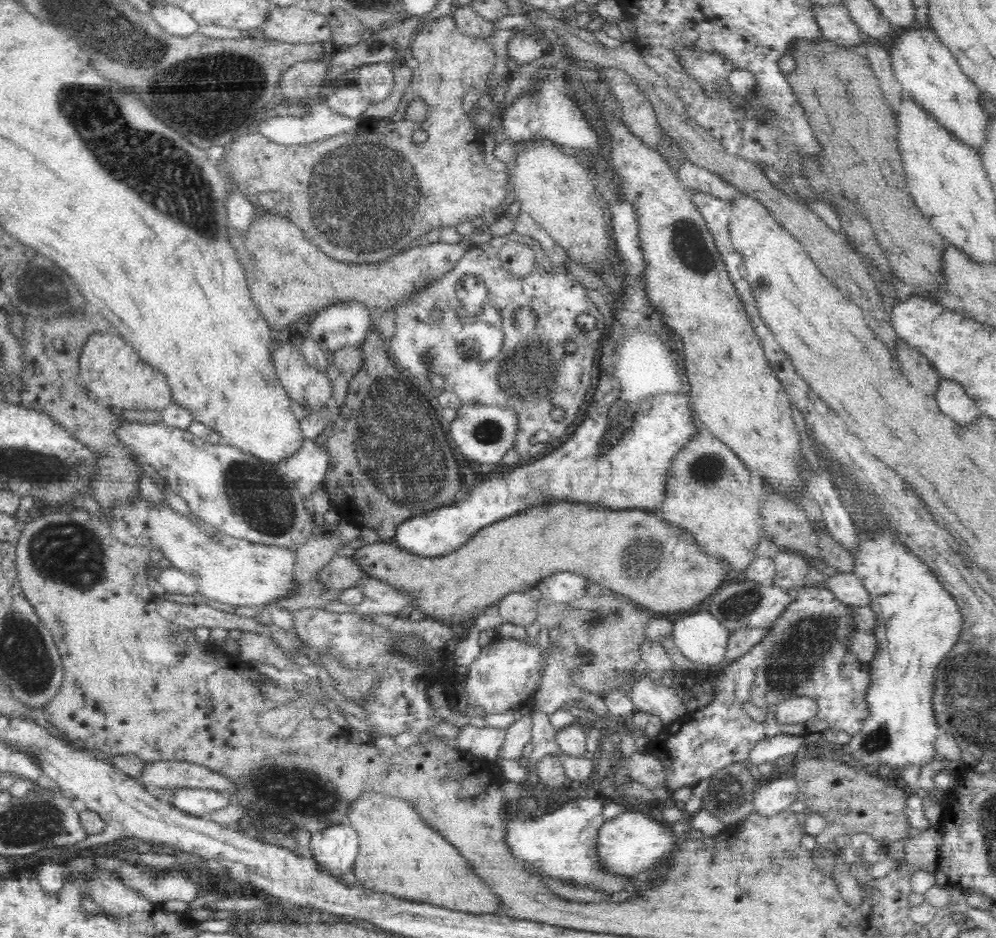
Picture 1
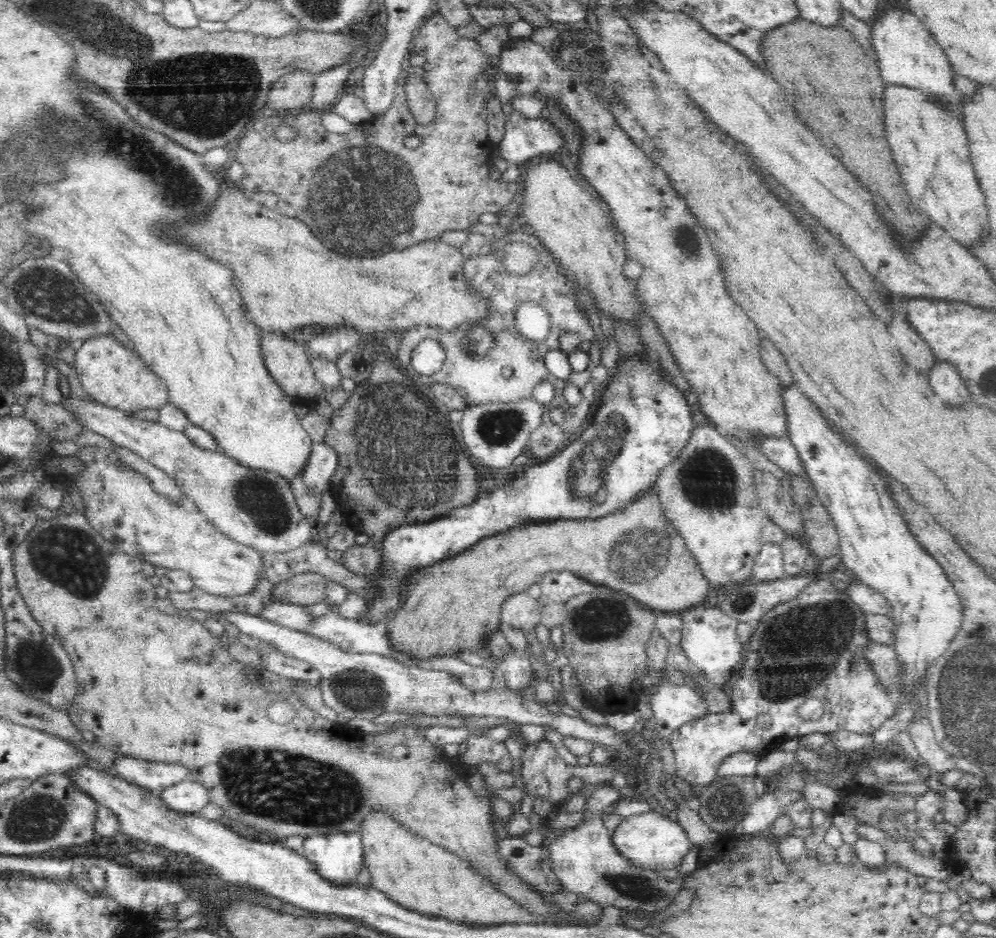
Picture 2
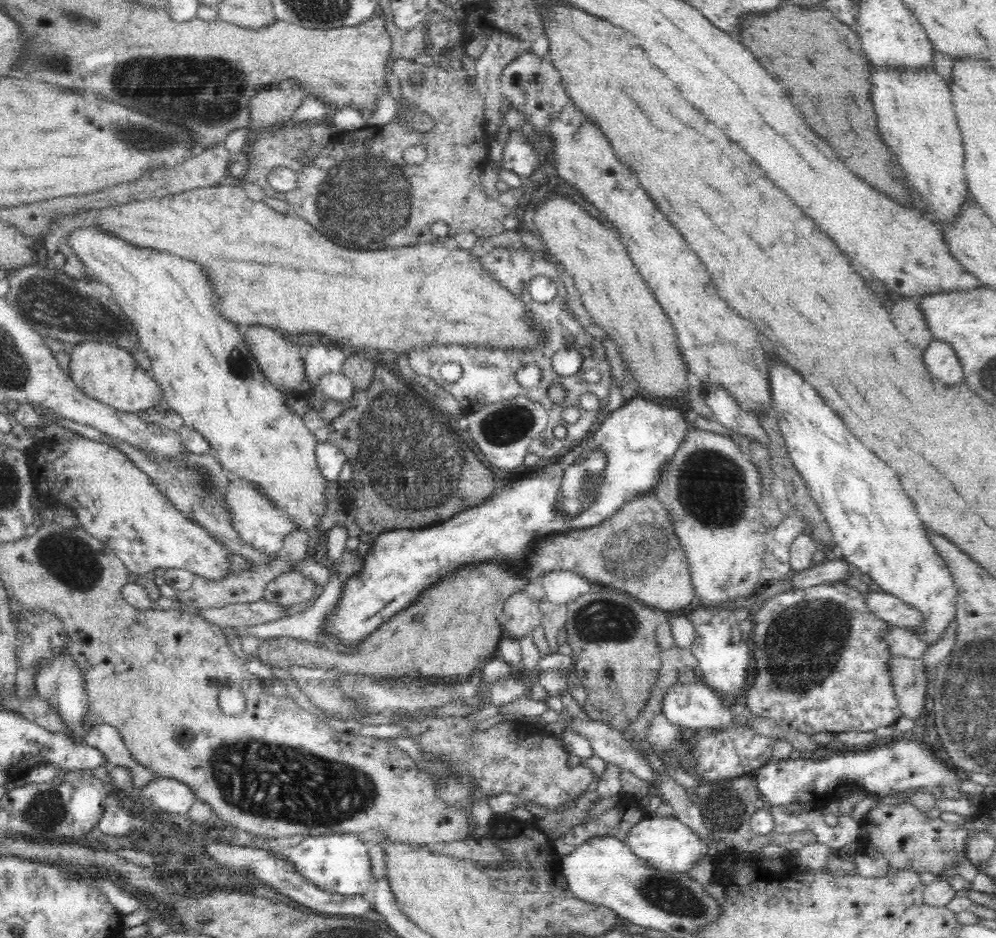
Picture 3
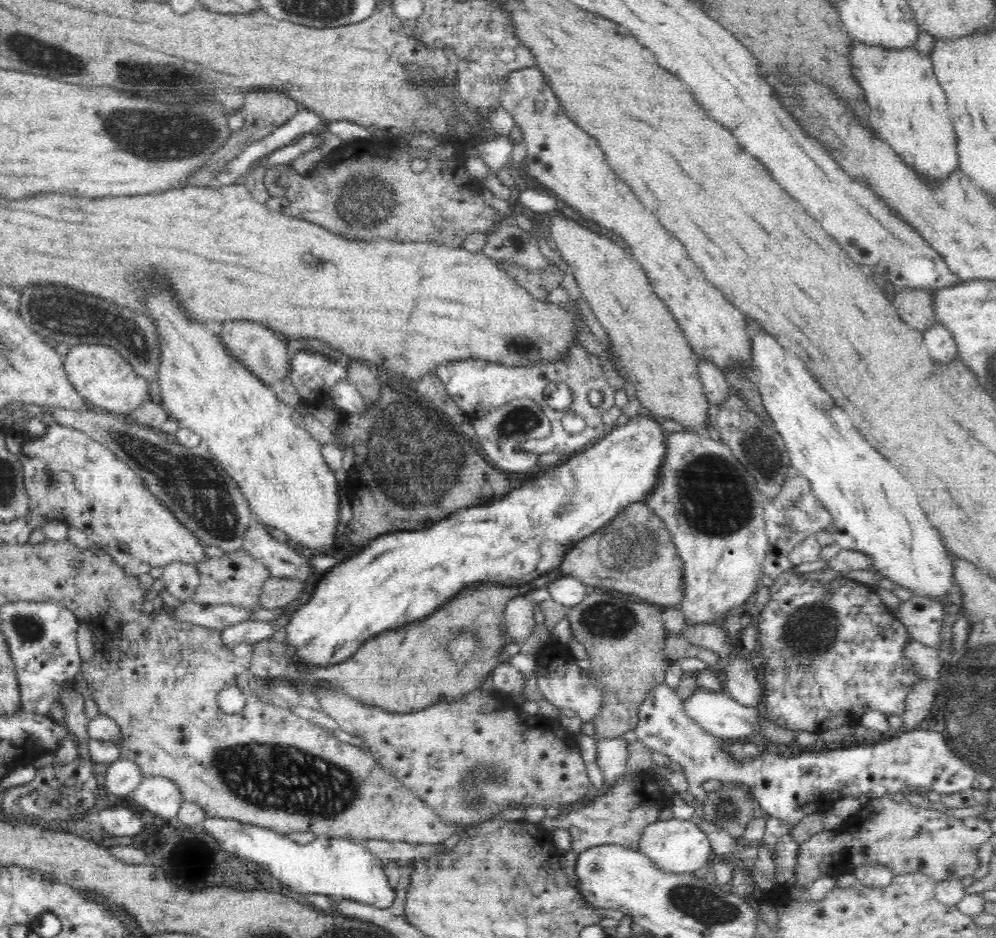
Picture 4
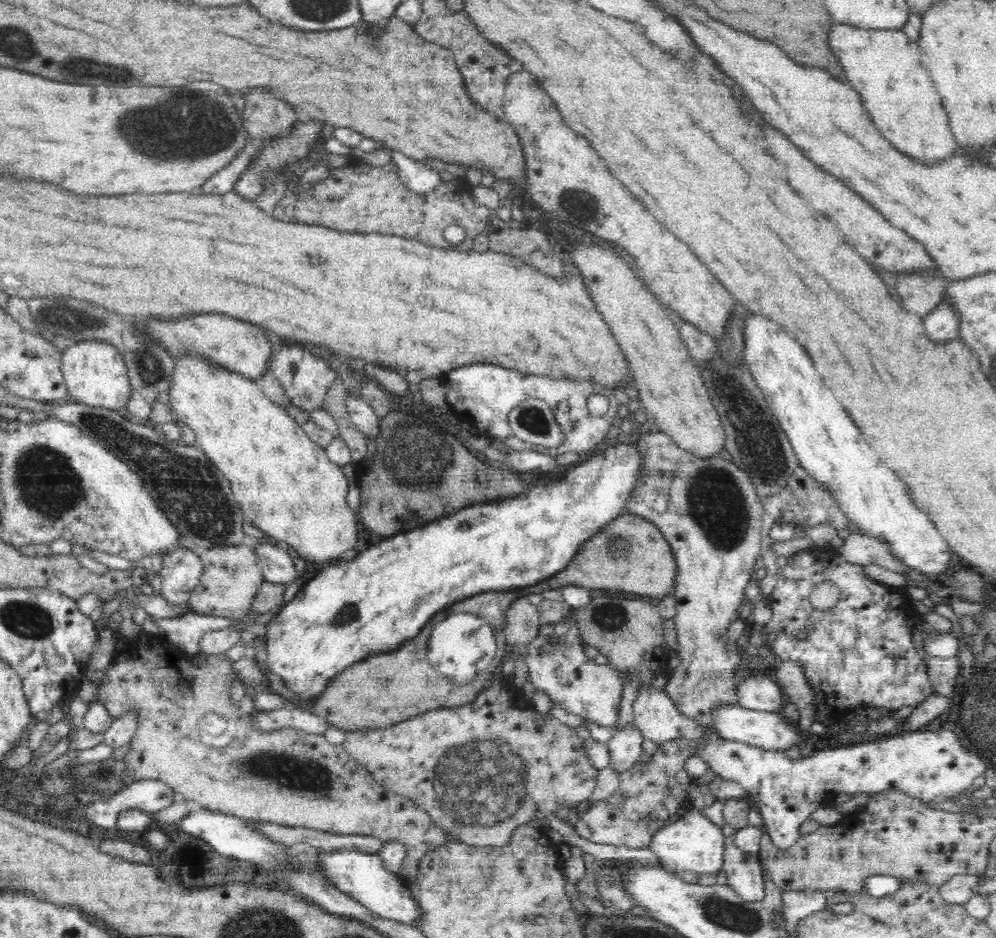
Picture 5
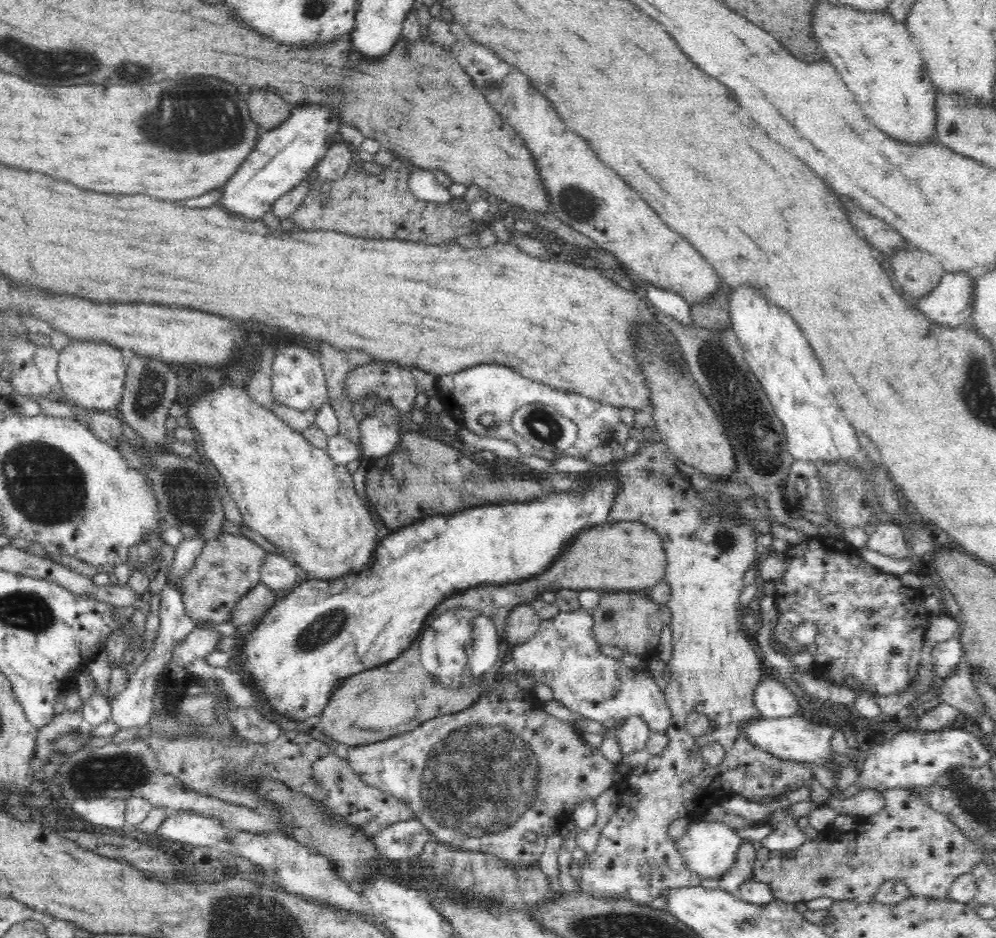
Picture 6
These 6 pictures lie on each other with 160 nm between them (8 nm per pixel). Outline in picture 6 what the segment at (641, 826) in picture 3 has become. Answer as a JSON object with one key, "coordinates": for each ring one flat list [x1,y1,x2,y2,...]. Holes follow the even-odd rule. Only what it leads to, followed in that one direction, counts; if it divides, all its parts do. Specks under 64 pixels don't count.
{"coordinates":[[697,817,690,820,683,836,674,838,678,852,684,858,687,867,702,878,719,878,722,873,725,873,734,864,735,854,743,840,732,827,722,822,706,822]]}

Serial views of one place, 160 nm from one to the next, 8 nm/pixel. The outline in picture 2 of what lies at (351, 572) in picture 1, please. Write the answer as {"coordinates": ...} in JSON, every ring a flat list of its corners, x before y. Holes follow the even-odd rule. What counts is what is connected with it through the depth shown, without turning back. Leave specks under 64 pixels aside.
{"coordinates":[[298,574,292,579,282,580,272,588,272,597,278,602,307,607,325,602,328,579,320,574]]}

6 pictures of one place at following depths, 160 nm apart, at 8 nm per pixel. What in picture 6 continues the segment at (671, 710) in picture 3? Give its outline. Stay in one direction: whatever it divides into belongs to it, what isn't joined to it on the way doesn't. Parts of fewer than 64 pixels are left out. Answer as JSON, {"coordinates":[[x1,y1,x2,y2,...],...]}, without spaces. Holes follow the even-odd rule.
{"coordinates":[[797,715,784,718,760,717,743,722,741,732,750,744,786,761,814,762,816,765,821,765,830,762,832,756,830,740,834,736,835,729,829,720,808,721]]}

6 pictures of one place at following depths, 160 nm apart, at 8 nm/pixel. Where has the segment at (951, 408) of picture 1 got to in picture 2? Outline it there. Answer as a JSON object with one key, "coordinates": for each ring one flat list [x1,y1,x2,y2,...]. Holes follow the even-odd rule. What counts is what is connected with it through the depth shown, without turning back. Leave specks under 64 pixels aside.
{"coordinates":[[938,362,930,372,930,384,934,392,948,404,948,406,962,406,970,402,970,394,962,384,960,374,954,366,946,362]]}

